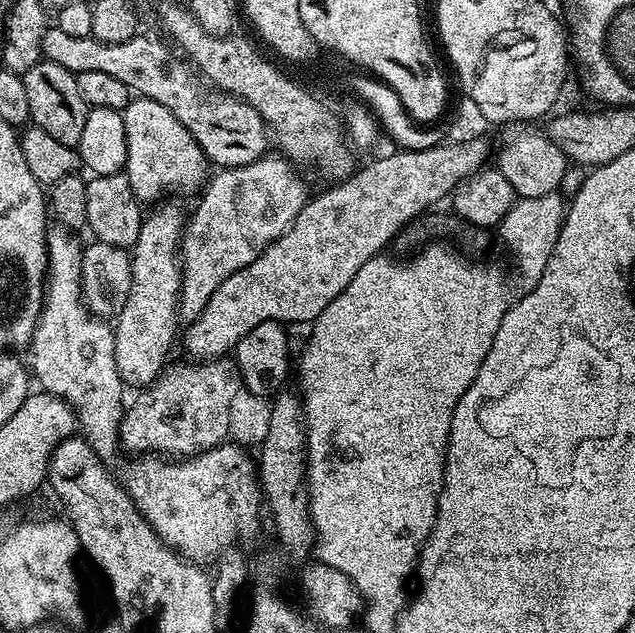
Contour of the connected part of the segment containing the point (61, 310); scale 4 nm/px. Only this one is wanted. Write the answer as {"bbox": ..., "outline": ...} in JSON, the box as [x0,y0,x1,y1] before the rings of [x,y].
{"bbox":[28,230,124,457],"outline":[[[51,230],[46,240],[46,262],[48,274],[46,277],[46,295],[42,298],[42,312],[30,338],[28,348],[29,366],[32,368],[33,378],[38,378],[38,383],[47,395],[60,397],[71,409],[77,426],[80,428],[81,438],[85,439],[93,451],[99,456],[107,457],[115,450],[119,450],[118,427],[122,423],[124,399],[122,391],[124,384],[116,369],[114,356],[114,329],[107,320],[100,319],[86,308],[82,299],[82,249],[83,244],[77,243],[75,236],[69,230]]]}

